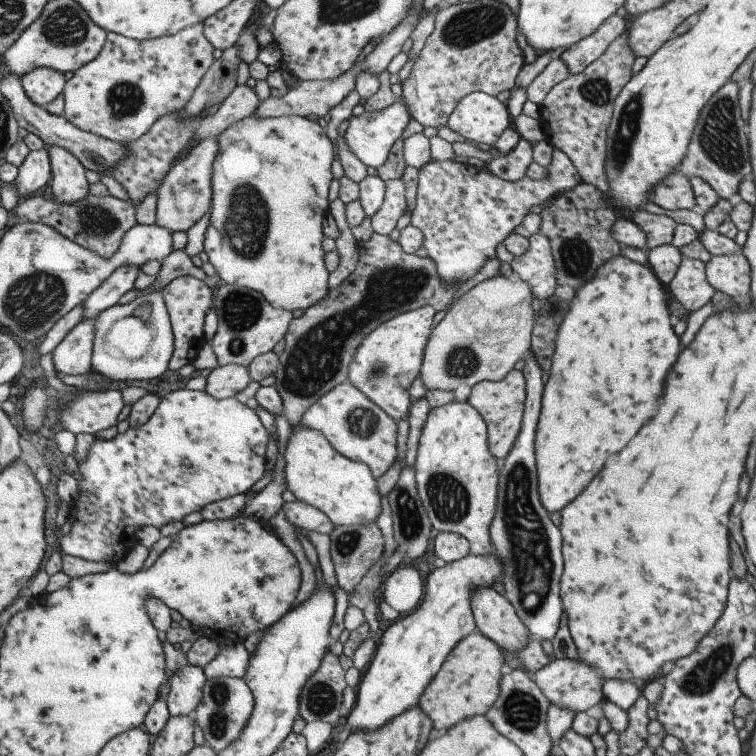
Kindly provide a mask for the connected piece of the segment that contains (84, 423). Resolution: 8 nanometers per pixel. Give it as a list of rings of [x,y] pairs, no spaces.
[[[89,388],[80,390],[80,394],[72,399],[68,408],[58,412],[58,427],[69,430],[75,435],[108,430],[118,424],[118,416],[125,404],[118,390],[96,392]]]

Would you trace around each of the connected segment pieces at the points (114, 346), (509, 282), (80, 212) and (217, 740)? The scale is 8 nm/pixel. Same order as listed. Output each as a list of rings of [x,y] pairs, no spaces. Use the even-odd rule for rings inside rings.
[[[162,290],[146,292],[122,306],[107,308],[95,318],[92,370],[120,382],[160,378],[174,350],[174,335]]]
[[[498,276],[474,286],[452,305],[441,322],[432,330],[423,356],[422,380],[428,389],[454,391],[458,386],[471,386],[482,381],[502,380],[514,364],[531,350],[535,325],[530,285],[517,277]]]
[[[40,192],[25,196],[24,200],[14,207],[14,214],[20,220],[42,223],[56,228],[60,234],[91,250],[103,259],[114,256],[120,248],[125,232],[138,225],[135,206],[130,201],[122,201],[112,195],[99,197],[88,193],[82,200],[64,204],[56,199],[45,198]]]
[[[214,677],[205,680],[202,700],[195,708],[195,720],[204,732],[206,744],[215,753],[224,750],[242,731],[254,708],[254,697],[246,681],[240,677]]]

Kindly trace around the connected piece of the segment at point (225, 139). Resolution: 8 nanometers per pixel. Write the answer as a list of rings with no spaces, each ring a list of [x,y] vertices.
[[[250,115],[223,130],[217,137],[218,152],[216,153],[212,174],[211,174],[211,207],[208,226],[205,230],[203,240],[203,251],[208,254],[208,260],[218,272],[218,276],[228,284],[238,284],[248,287],[252,291],[259,292],[275,308],[294,312],[294,310],[306,310],[317,305],[329,292],[328,275],[329,270],[325,265],[325,252],[322,249],[322,222],[324,217],[329,214],[328,189],[332,182],[332,172],[330,166],[335,159],[335,152],[326,135],[326,129],[322,128],[316,121],[309,117],[300,115],[284,115],[281,117],[259,117]]]

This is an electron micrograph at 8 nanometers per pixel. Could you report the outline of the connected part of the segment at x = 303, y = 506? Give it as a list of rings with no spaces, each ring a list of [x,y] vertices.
[[[295,501],[284,503],[281,511],[284,512],[286,520],[293,524],[295,528],[303,531],[331,534],[336,527],[333,522],[317,508],[309,504]]]

